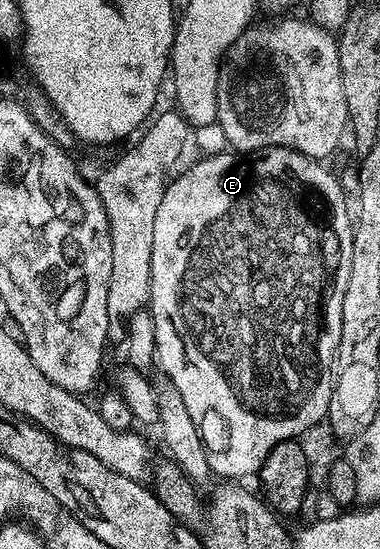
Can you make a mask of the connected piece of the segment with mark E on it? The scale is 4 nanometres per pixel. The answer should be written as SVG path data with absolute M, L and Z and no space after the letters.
M277 145L247 155L225 151L213 157L204 157L193 169L167 182L162 201L158 203L158 215L154 215L150 308L156 340L155 364L160 365L172 380L169 381L171 386L182 395L190 418L200 433L211 472L220 479L244 479L240 477L259 474L262 463L278 442L299 438L311 425L325 420L328 415L333 378L328 375L324 377L324 361L328 363L333 360L339 335L336 334L336 321L320 321L320 305L324 305L324 293L328 293L328 281L332 281L332 261L336 261L336 257L332 257L332 233L328 233L328 225L324 225L324 213L328 213L324 197L328 197L328 193L336 197L336 189L342 181L324 165L327 164L315 157Z

